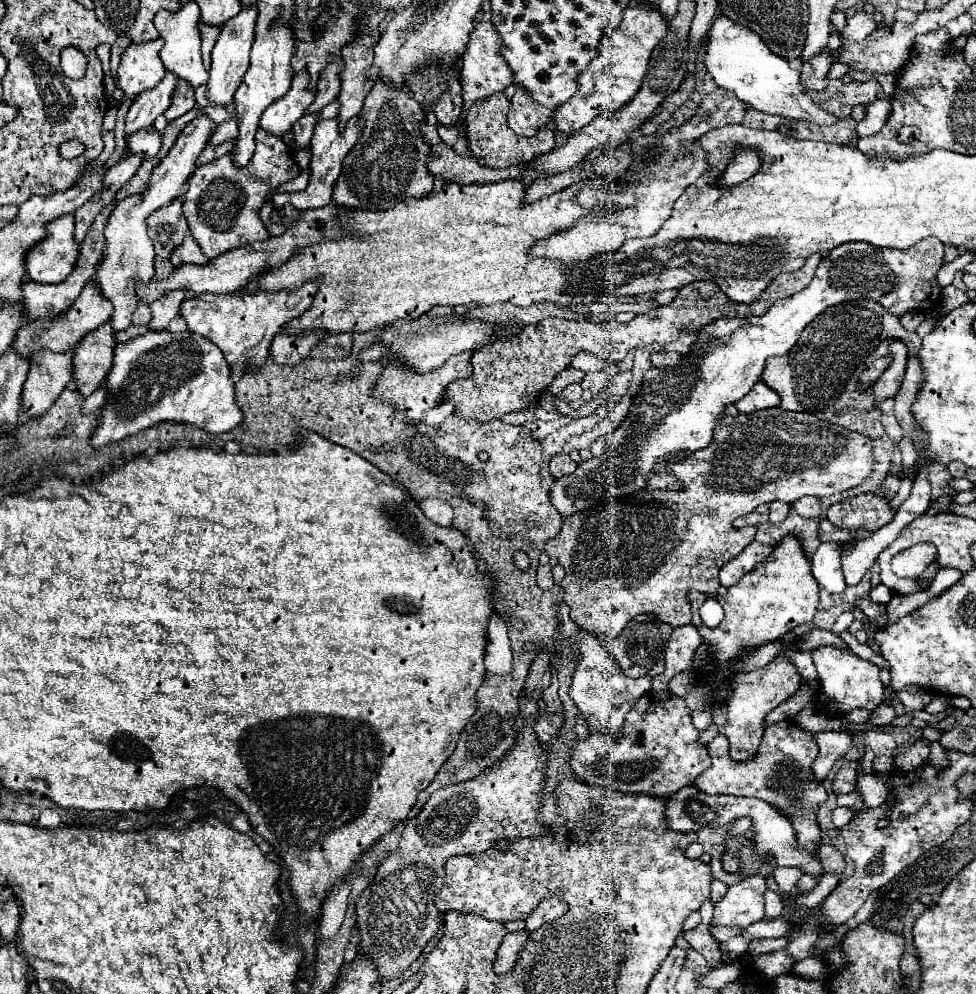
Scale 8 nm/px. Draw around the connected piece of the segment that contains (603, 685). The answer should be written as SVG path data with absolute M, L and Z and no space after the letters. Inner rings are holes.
M578 629L572 641L578 645L582 661L576 667L576 673L572 677L572 687L568 693L576 703L576 707L582 711L582 717L590 731L608 733L610 737L618 739L618 731L622 729L622 723L630 713L630 707L634 707L634 699L640 699L646 691L650 691L650 677L640 677L640 679L626 677L622 669L616 665L616 661L610 657L608 649L604 647L604 641L590 631Z

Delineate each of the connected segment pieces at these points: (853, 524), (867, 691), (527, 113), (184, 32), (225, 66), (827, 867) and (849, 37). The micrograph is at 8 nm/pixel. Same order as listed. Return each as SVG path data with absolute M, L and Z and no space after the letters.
M872 493L856 495L846 501L834 503L826 517L836 525L836 527L846 527L846 529L870 529L876 531L884 527L888 521L892 521L894 513L890 511L890 505L886 499L876 497Z
M820 647L820 649L814 651L814 665L816 665L816 669L820 669L820 683L822 687L818 693L817 701L820 707L816 708L823 709L829 716L845 714L848 711L852 711L852 709L858 709L858 707L874 711L882 703L882 699L884 699L884 685L882 685L880 675L878 675L880 669L872 661L860 659L852 651L840 651L836 647Z
M522 89L516 91L516 95L510 101L510 111L508 111L508 125L524 137L536 135L536 131L542 125L548 125L554 121L554 111L544 109L542 105L534 103L532 97Z
M196 1L182 3L178 11L158 11L154 25L164 39L164 49L160 51L164 67L168 71L176 73L180 79L186 79L194 87L206 83L208 73L202 67L202 55L200 55L200 41L202 39L200 39L200 31L198 31L198 27L200 27L200 7L196 5Z
M246 5L234 19L230 19L222 27L220 37L212 49L212 67L210 67L210 79L208 79L208 101L212 105L228 105L234 97L234 91L242 83L242 75L246 73L248 63L250 63L248 55L250 55L250 47L254 41L256 17L258 17L256 5Z
M820 845L820 847L818 847L818 859L820 859L824 871L834 873L834 875L838 875L840 879L844 879L846 861L844 861L842 853L840 853L836 847L832 847L832 845Z
M858 11L852 17L848 17L846 27L842 29L842 37L844 37L844 45L852 43L852 41L862 41L866 35L870 35L874 29L878 29L878 23L872 19L872 15Z

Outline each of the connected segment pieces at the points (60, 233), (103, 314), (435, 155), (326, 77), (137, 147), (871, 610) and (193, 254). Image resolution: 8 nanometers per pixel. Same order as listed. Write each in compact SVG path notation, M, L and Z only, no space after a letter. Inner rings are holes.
M66 213L58 219L54 219L52 223L48 223L48 237L44 241L40 241L36 247L30 249L30 253L26 255L26 275L32 281L40 281L40 283L60 283L66 279L66 275L70 275L70 271L74 269L74 263L78 261L78 247L80 243L76 243L74 239L74 215Z
M90 281L82 289L74 305L70 307L70 311L64 311L62 315L58 315L58 319L34 319L34 323L24 323L18 329L12 345L24 357L30 357L36 349L42 349L42 347L52 349L52 351L72 351L86 333L94 331L106 321L110 321L110 303L106 303L106 297L102 295L102 291L98 291L98 285Z
M438 143L438 145L432 145L430 161L426 161L426 167L434 177L442 177L444 183L486 185L496 181L500 183L506 179L518 179L526 163L520 163L508 169L488 169L488 167L482 167L474 157L460 157L454 153L452 147Z
M332 59L330 65L328 65L324 71L320 71L316 101L312 103L312 107L308 107L306 113L320 111L322 107L326 107L330 101L334 101L334 99L338 97L338 87L340 87L340 73L342 73L342 67L344 67L344 61Z
M150 127L150 129L140 129L138 135L128 135L126 137L126 147L130 153L144 153L146 159L158 155L162 147L162 133Z
M858 599L856 605L860 605L862 611L864 611L870 619L876 619L876 617L880 617L882 613L886 613L886 605L884 605L884 603L874 603L872 599Z
M188 233L184 243L170 255L170 261L172 261L172 265L180 267L182 263L198 263L198 265L202 265L208 259L206 259L206 255L202 255L198 243L194 243L194 237Z

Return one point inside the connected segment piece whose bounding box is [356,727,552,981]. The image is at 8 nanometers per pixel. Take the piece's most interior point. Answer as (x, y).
(501, 802)

